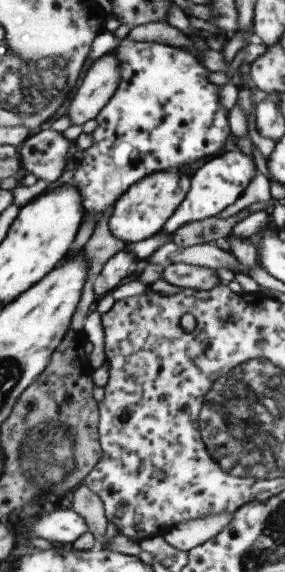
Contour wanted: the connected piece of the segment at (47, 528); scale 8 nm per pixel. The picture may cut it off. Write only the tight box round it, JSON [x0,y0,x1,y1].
[30,509,88,546]

